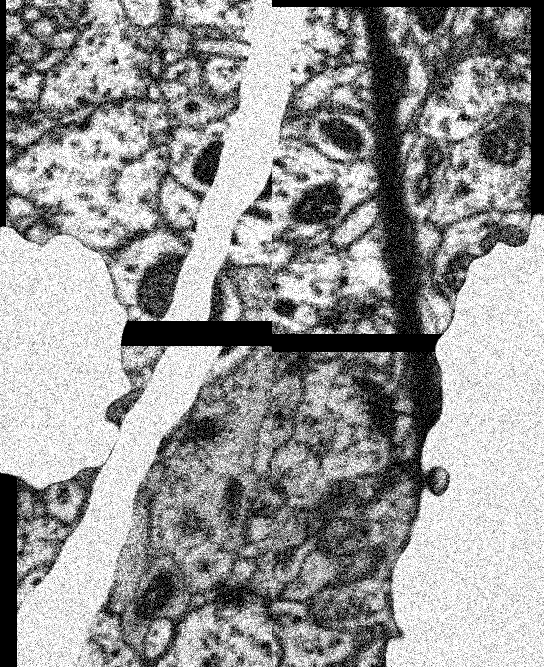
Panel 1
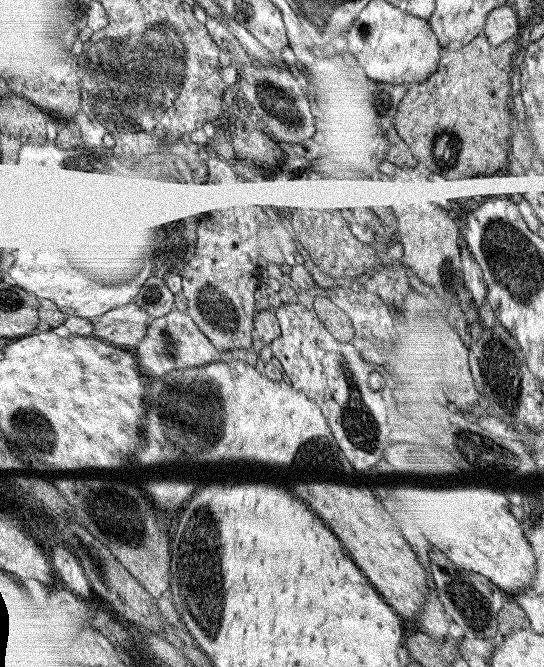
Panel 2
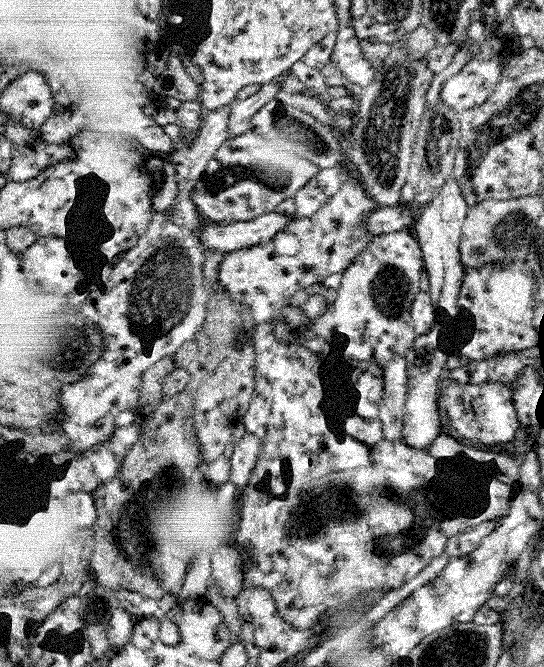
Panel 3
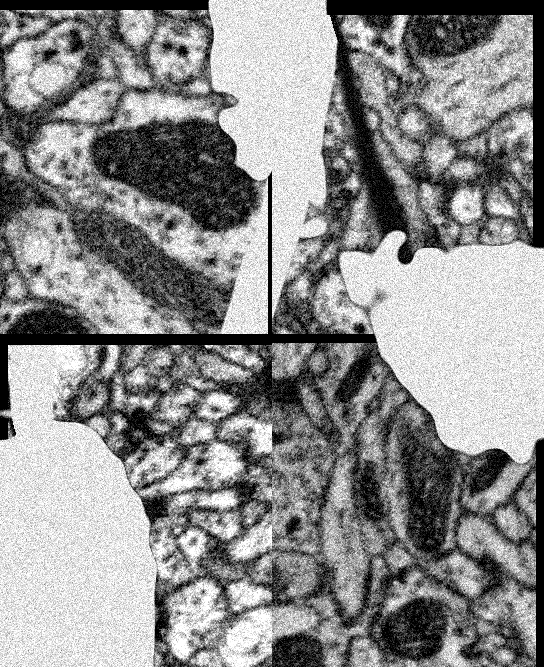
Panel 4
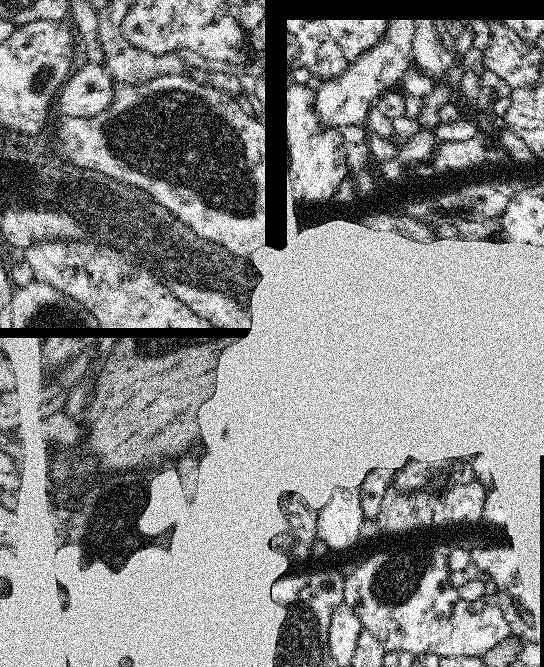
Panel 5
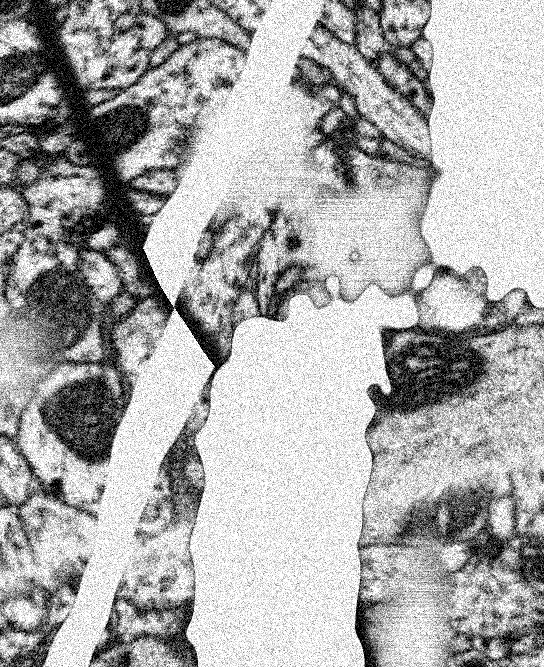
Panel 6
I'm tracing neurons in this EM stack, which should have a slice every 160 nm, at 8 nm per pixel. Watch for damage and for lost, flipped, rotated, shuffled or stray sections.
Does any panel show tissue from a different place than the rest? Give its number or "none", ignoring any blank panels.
2

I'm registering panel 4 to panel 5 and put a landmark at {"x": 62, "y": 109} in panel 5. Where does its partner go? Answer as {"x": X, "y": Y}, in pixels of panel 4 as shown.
{"x": 81, "y": 119}

